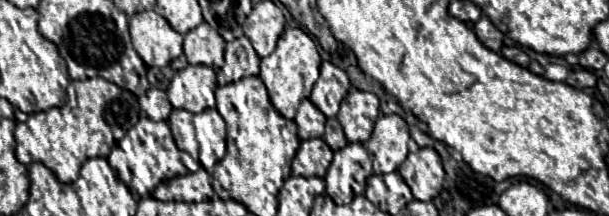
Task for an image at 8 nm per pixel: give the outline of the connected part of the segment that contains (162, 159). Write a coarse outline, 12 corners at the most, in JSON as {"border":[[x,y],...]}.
{"border":[[145,115],[107,161],[140,197],[193,173],[167,121]]}

